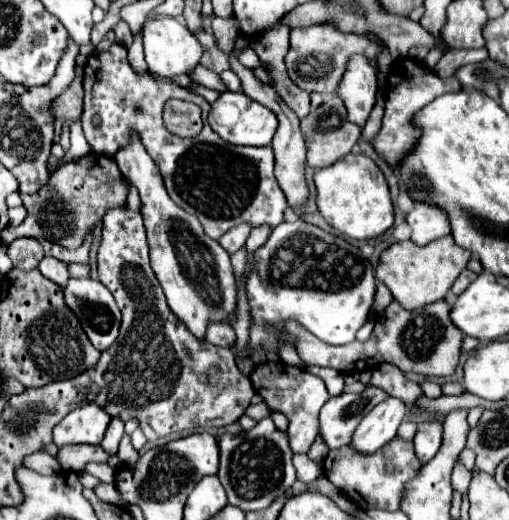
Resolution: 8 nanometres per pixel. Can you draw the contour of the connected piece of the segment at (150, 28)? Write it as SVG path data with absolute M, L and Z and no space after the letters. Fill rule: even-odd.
M158 16L154 20L144 22L142 42L144 42L144 58L148 64L148 70L168 78L176 74L188 74L200 62L200 56L202 56L202 46L196 40L196 36L176 18L168 18L168 16Z

